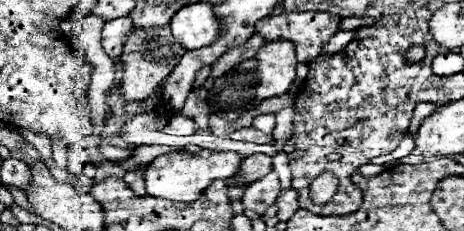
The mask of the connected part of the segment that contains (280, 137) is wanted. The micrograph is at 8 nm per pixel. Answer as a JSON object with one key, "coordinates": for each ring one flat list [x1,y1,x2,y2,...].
{"coordinates":[[288,105,276,113,276,129,272,133,276,143,284,145,292,137,292,119,294,119,294,107,292,105]]}

